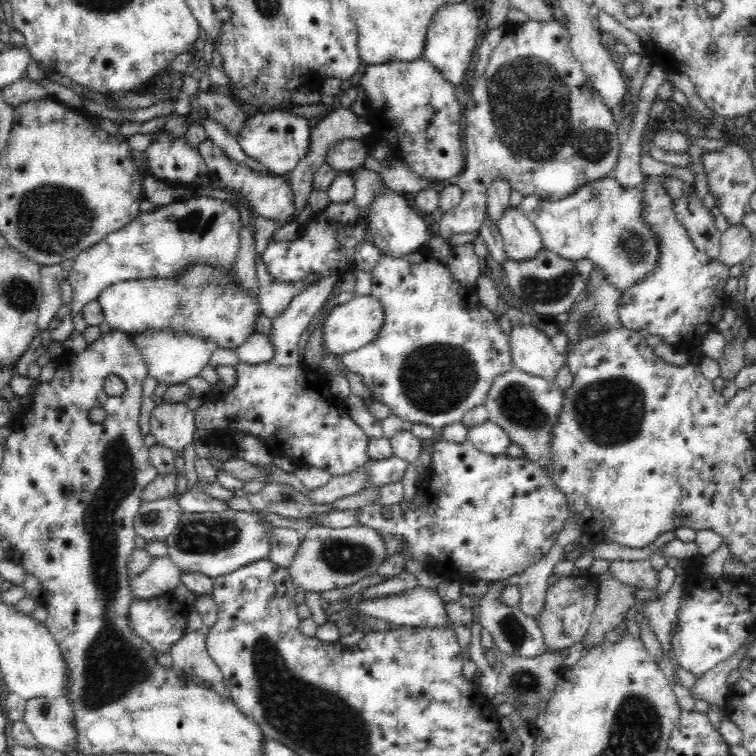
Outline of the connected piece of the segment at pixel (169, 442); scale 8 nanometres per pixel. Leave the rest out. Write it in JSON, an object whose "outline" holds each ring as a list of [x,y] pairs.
{"outline":[[[158,403],[152,411],[150,424],[156,442],[173,451],[182,452],[194,442],[194,411],[188,409],[186,403]]]}

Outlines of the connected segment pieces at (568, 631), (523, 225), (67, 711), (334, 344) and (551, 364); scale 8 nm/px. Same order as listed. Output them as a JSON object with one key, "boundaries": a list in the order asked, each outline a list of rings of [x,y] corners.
{"boundaries":[[[[596,576],[559,577],[558,581],[549,587],[543,611],[537,616],[536,621],[544,634],[548,651],[561,651],[582,642],[589,630],[598,595],[599,582]]],[[[510,205],[497,222],[497,227],[510,260],[532,260],[543,247],[540,233],[519,207]]],[[[34,696],[24,704],[22,721],[32,733],[36,744],[72,753],[76,730],[72,729],[72,705],[66,697]]],[[[354,296],[353,300],[349,302],[335,305],[324,318],[321,330],[322,346],[328,352],[342,357],[372,342],[376,338],[382,322],[384,322],[384,311],[380,308],[380,301],[372,296],[362,296],[362,298]]],[[[528,322],[512,327],[509,343],[514,366],[532,376],[554,382],[565,364],[565,356],[556,351],[550,338]]]]}

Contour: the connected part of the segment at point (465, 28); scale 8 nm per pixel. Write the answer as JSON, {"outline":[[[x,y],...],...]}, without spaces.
{"outline":[[[466,2],[445,3],[436,10],[428,26],[422,58],[429,60],[454,88],[462,82],[472,60],[478,36],[478,20],[477,14]]]}

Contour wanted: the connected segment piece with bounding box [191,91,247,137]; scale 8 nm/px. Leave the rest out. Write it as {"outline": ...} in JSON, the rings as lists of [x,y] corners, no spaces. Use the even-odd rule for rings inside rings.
{"outline":[[[200,91],[191,106],[205,110],[209,118],[220,122],[235,137],[238,136],[241,126],[244,126],[244,122],[247,120],[240,105],[236,104],[228,93]]]}

